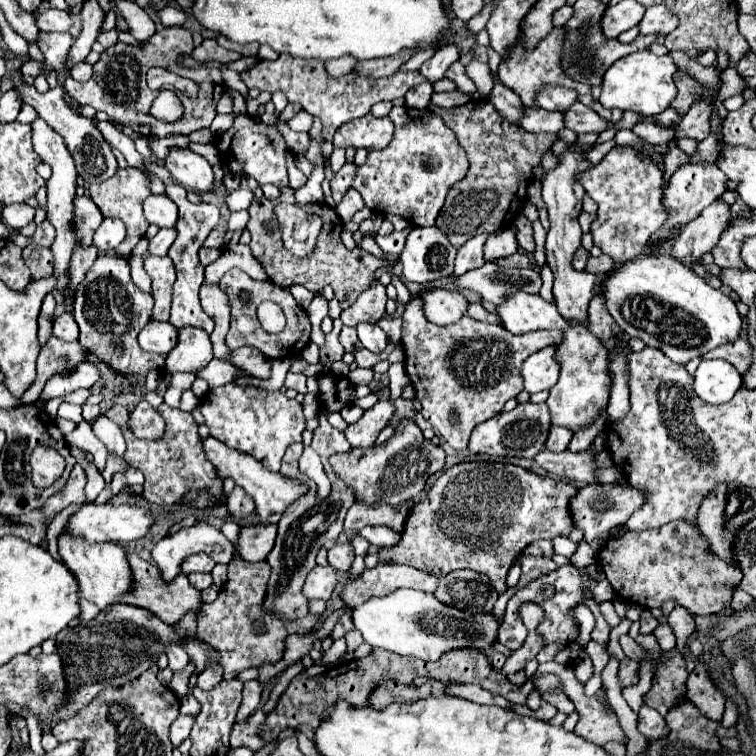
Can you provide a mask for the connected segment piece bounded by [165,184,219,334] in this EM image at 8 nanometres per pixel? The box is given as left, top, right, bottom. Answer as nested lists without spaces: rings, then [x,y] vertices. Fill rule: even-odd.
[[[167,184],[165,190],[167,190],[167,196],[179,206],[177,240],[173,242],[173,246],[169,250],[169,258],[173,260],[173,264],[177,268],[177,282],[173,284],[173,304],[171,304],[169,322],[175,328],[193,326],[193,328],[203,328],[207,334],[211,334],[215,328],[215,322],[211,316],[207,316],[203,312],[203,308],[199,304],[199,286],[203,284],[203,266],[199,262],[199,248],[203,246],[209,232],[215,228],[215,224],[219,220],[219,210],[217,210],[217,206],[211,206],[211,204],[191,204],[185,198],[185,194],[187,194],[185,188],[179,184]]]

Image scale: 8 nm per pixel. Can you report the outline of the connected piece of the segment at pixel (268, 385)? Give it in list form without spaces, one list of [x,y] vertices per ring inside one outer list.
[[[275,360],[273,366],[271,366],[271,378],[269,378],[269,380],[259,380],[259,378],[239,378],[237,384],[263,386],[265,390],[279,390],[279,388],[283,388],[287,370],[289,370],[289,362],[285,362],[285,360]]]

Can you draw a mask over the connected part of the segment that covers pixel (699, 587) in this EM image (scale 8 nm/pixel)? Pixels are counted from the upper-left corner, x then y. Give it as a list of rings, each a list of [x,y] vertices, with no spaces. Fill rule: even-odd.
[[[685,520],[643,532],[629,530],[621,538],[609,538],[599,552],[599,562],[621,600],[641,608],[659,608],[667,598],[675,598],[691,616],[711,616],[727,608],[733,588],[743,578],[735,566],[709,550],[699,526]]]

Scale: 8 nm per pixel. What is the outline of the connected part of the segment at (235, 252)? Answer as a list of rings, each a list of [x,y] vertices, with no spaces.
[[[237,242],[233,244],[227,244],[225,248],[223,248],[223,254],[213,262],[213,264],[209,264],[205,270],[205,282],[219,282],[219,278],[227,272],[227,270],[231,270],[233,266],[237,266],[237,268],[241,268],[241,270],[245,270],[251,278],[255,278],[255,280],[267,280],[267,274],[265,274],[265,270],[263,270],[263,266],[259,264],[259,260],[255,260],[253,258],[253,254],[251,254],[251,250],[249,250],[249,246],[239,246]]]

